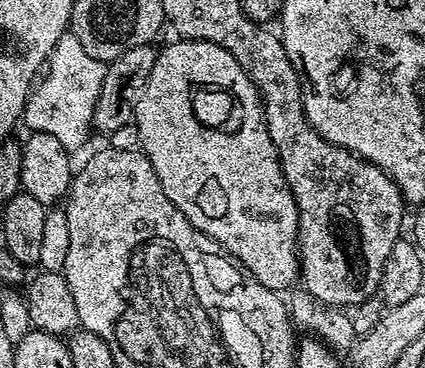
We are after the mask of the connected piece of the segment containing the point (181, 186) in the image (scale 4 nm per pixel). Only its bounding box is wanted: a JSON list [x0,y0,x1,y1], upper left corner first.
[137,39,299,290]

